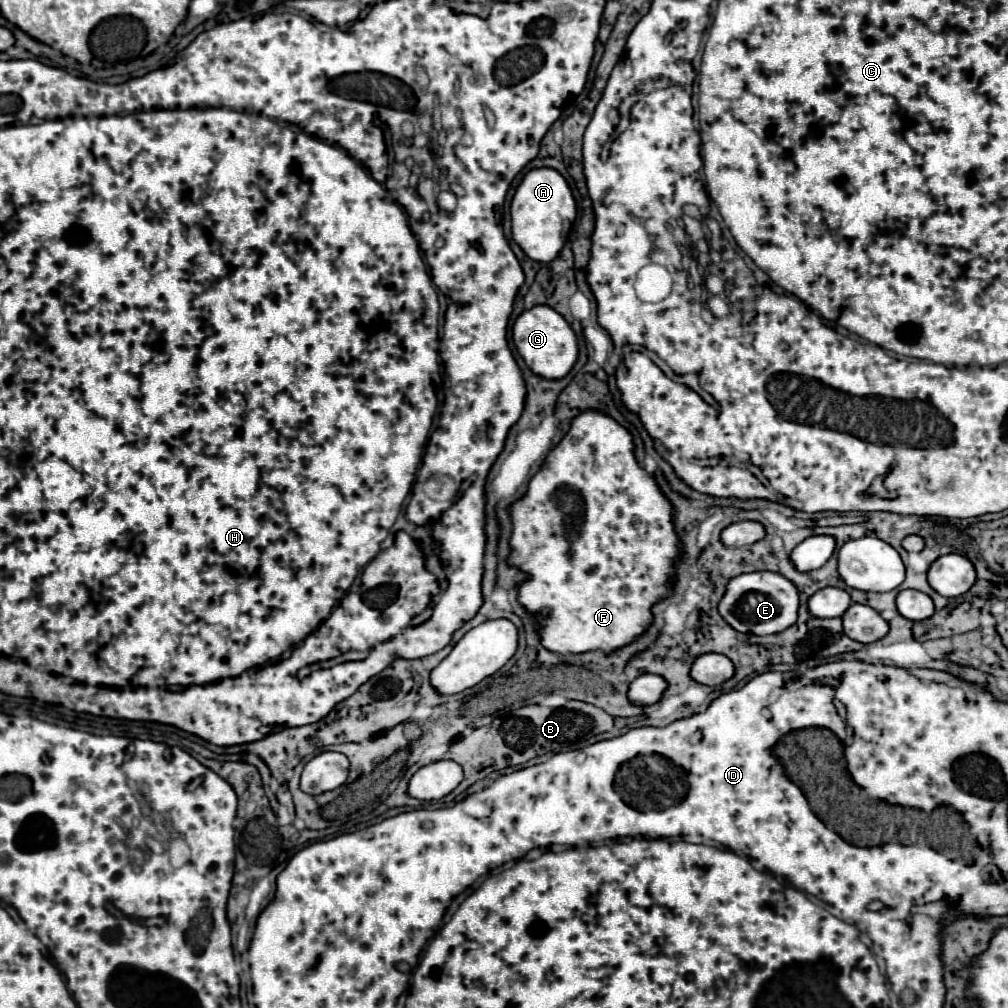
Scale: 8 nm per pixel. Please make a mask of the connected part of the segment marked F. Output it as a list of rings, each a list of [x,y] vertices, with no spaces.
[[[585,411],[573,419],[569,433],[549,453],[541,471],[529,481],[527,495],[511,505],[511,519],[513,551],[509,563],[529,575],[519,587],[519,601],[531,615],[543,615],[543,619],[539,619],[539,633],[543,647],[549,651],[615,651],[649,627],[649,607],[671,593],[665,581],[673,575],[671,559],[675,559],[675,551],[679,551],[679,539],[671,523],[671,503],[657,487],[653,475],[637,465],[629,431],[609,415]]]

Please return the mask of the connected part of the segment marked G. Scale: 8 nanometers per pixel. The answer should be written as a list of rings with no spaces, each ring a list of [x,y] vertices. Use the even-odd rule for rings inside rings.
[[[535,305],[529,311],[523,311],[513,325],[513,343],[519,355],[525,359],[527,367],[543,379],[563,379],[577,361],[577,337],[569,323],[551,307]]]

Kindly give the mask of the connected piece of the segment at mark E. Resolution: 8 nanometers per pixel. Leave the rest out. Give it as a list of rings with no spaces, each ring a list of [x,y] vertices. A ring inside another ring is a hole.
[[[769,571],[759,573],[743,573],[733,577],[727,587],[725,595],[719,601],[719,615],[725,619],[739,633],[753,633],[753,635],[771,635],[785,631],[797,619],[799,595],[791,581],[783,579],[783,575],[775,575]]]

